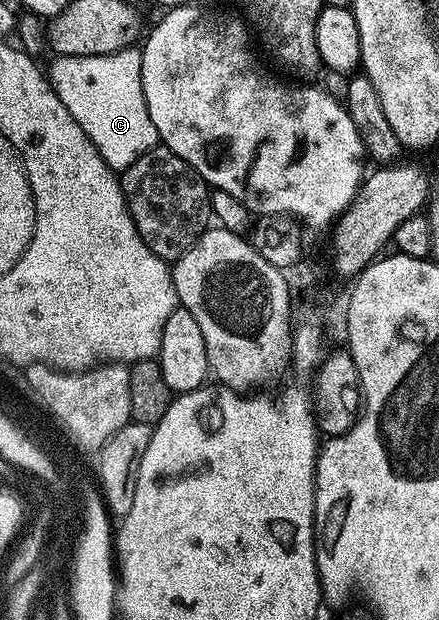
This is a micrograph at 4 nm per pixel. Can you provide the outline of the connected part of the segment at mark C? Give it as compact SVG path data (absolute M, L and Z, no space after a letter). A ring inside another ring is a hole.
M137 46L125 47L122 51L107 55L59 55L51 58L48 78L50 87L60 97L64 109L72 113L76 125L84 129L84 133L96 145L100 157L116 173L130 167L144 153L159 146L160 140L156 133L156 125L152 125L152 117L148 117L148 105L144 101L144 89L140 77L142 53Z

